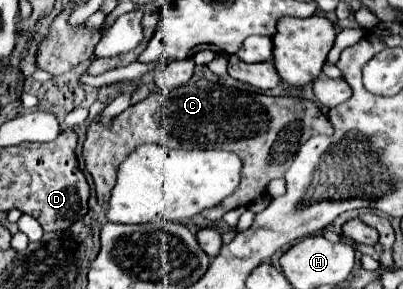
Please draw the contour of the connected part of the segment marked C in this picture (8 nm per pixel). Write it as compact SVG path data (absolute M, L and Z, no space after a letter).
M207 79L189 81L171 93L151 93L147 99L119 113L109 125L101 123L101 113L87 127L83 155L93 175L99 203L107 203L115 187L117 167L141 143L161 143L171 149L229 149L243 159L241 185L223 199L223 203L203 211L203 217L221 221L231 209L251 205L267 195L267 185L285 175L297 147L311 135L331 135L331 121L319 111L317 103L303 97L269 97L265 93L249 93Z

